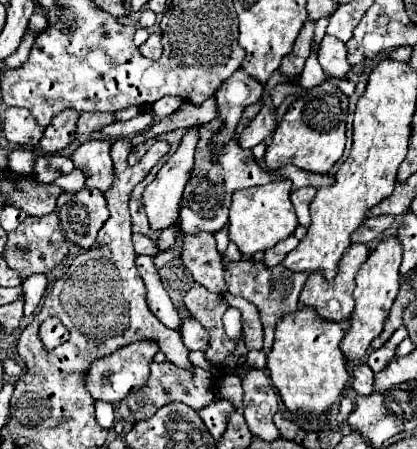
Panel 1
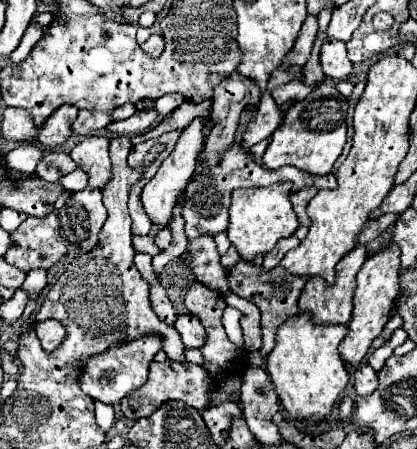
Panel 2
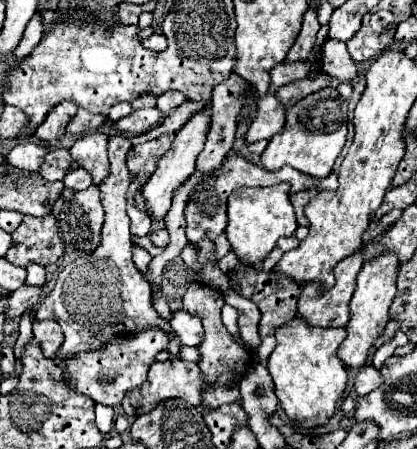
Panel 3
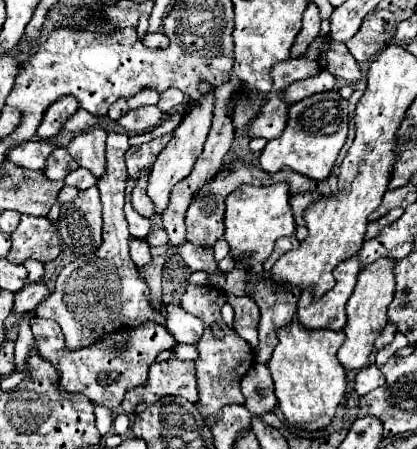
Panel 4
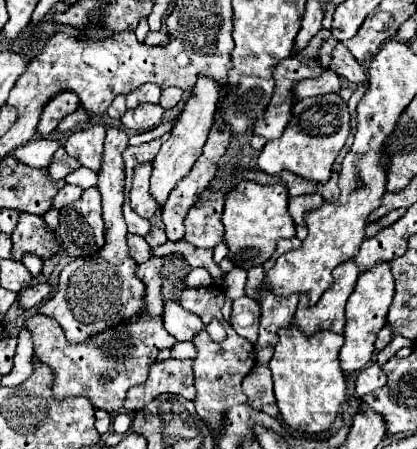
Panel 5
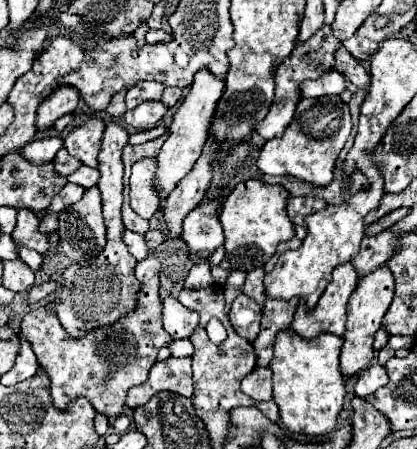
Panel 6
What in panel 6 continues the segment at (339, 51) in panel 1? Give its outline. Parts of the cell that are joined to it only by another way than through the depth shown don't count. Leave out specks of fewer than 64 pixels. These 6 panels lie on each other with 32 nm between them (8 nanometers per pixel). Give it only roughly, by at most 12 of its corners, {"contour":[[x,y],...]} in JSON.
{"contour":[[344,46],[336,52],[336,72],[368,90],[370,76]]}

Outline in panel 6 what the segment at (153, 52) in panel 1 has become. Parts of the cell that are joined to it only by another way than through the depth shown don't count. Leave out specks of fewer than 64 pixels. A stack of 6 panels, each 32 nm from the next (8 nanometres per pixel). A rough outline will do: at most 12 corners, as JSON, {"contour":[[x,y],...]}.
{"contour":[[148,30],[146,44],[166,44],[172,34],[164,30]]}

